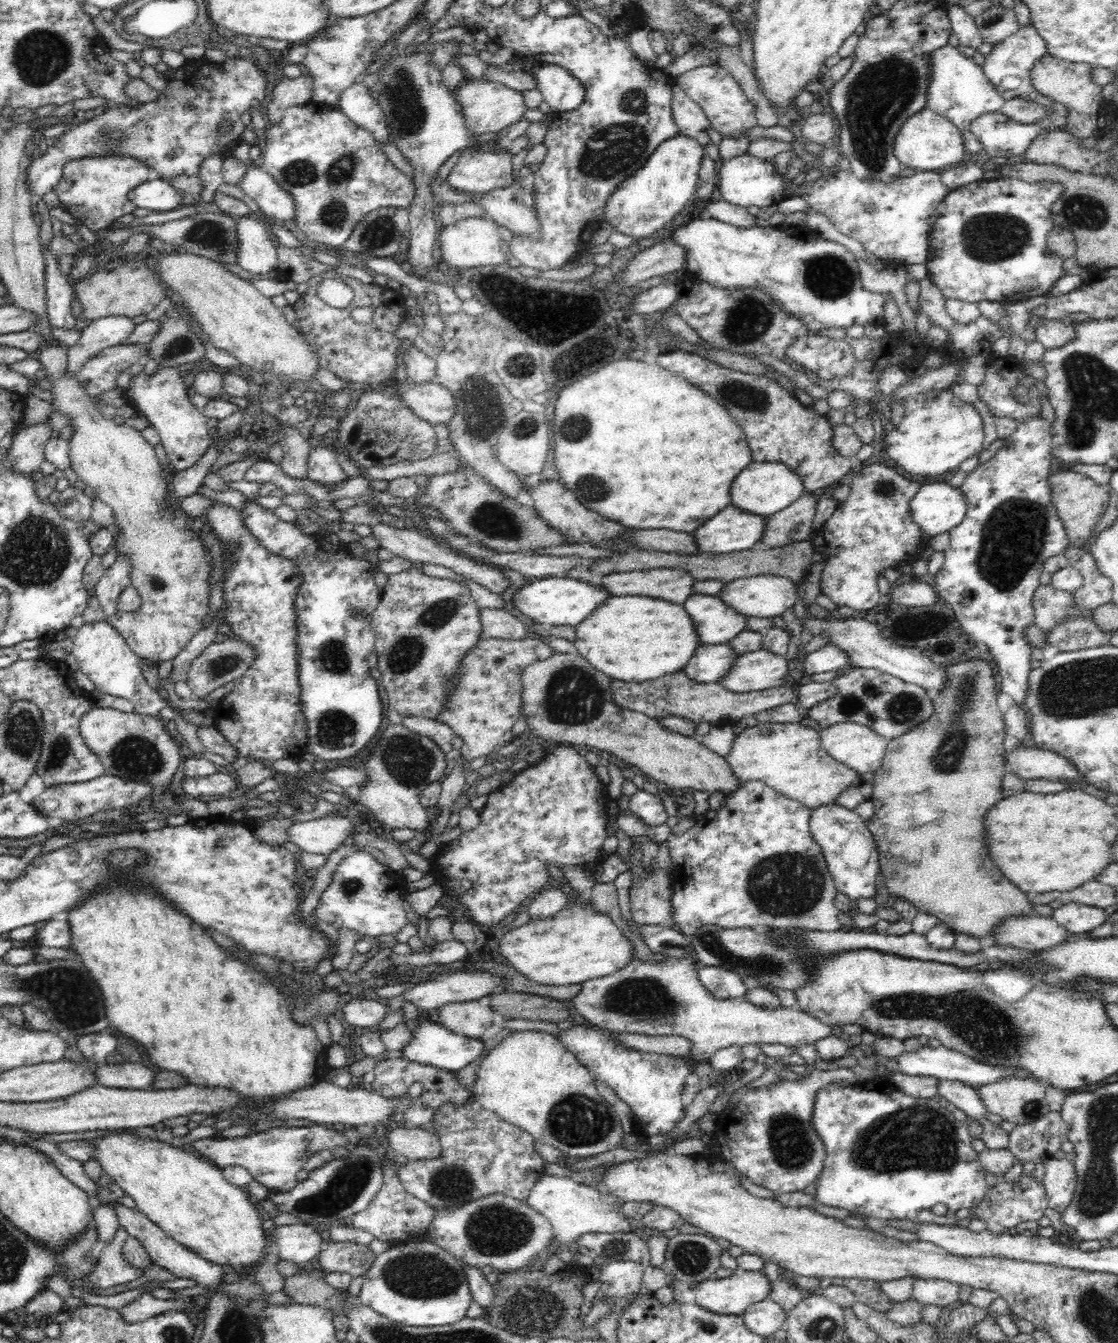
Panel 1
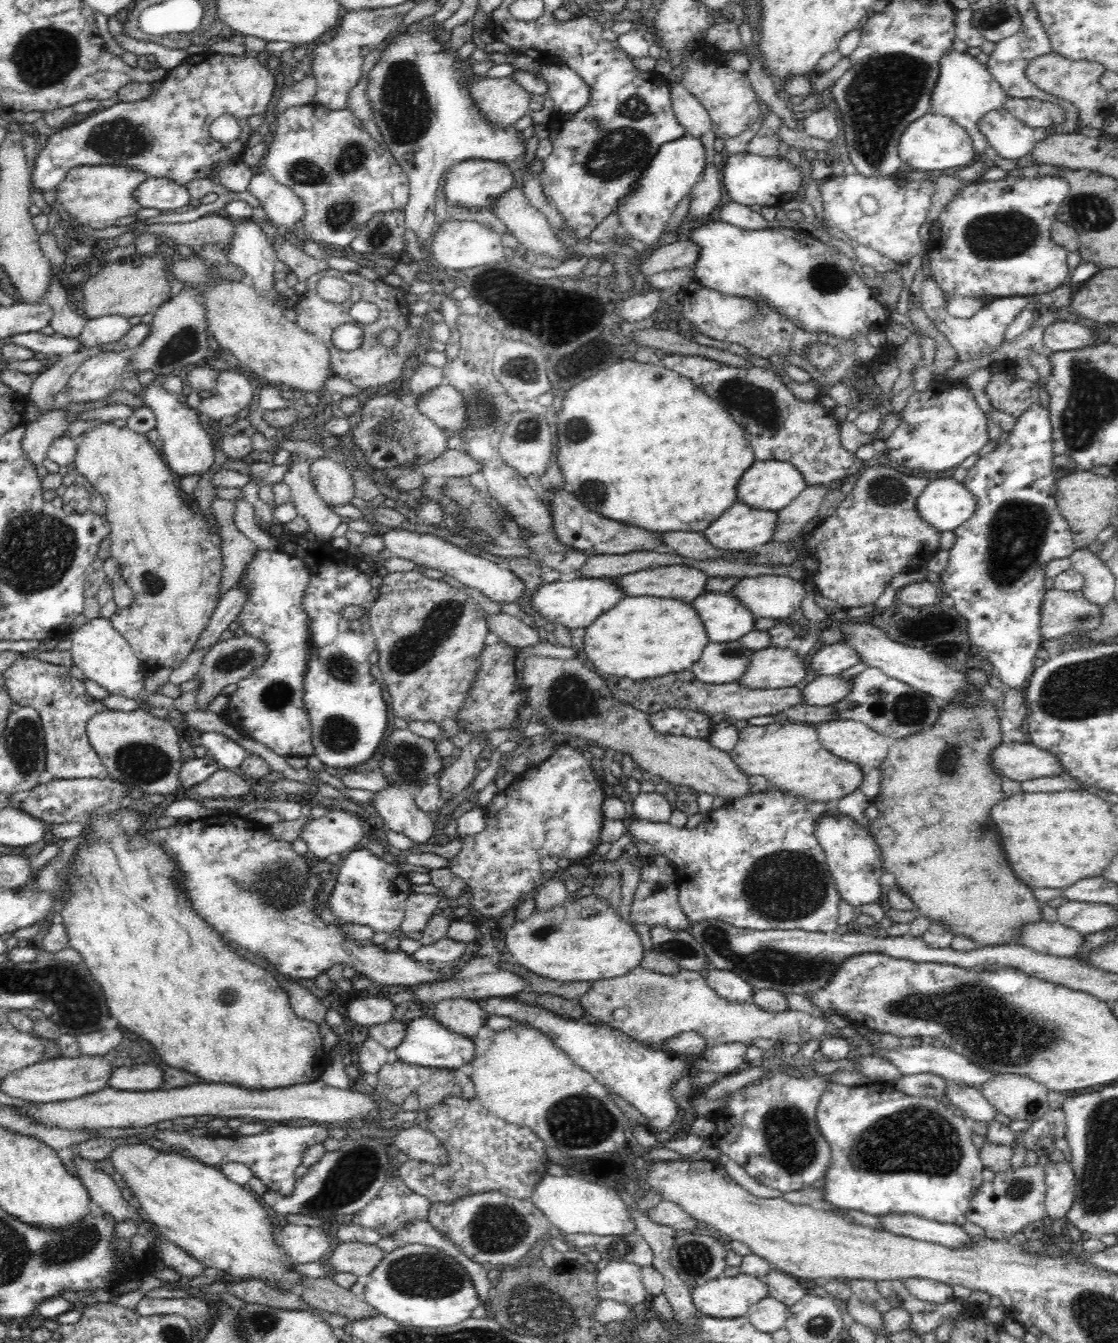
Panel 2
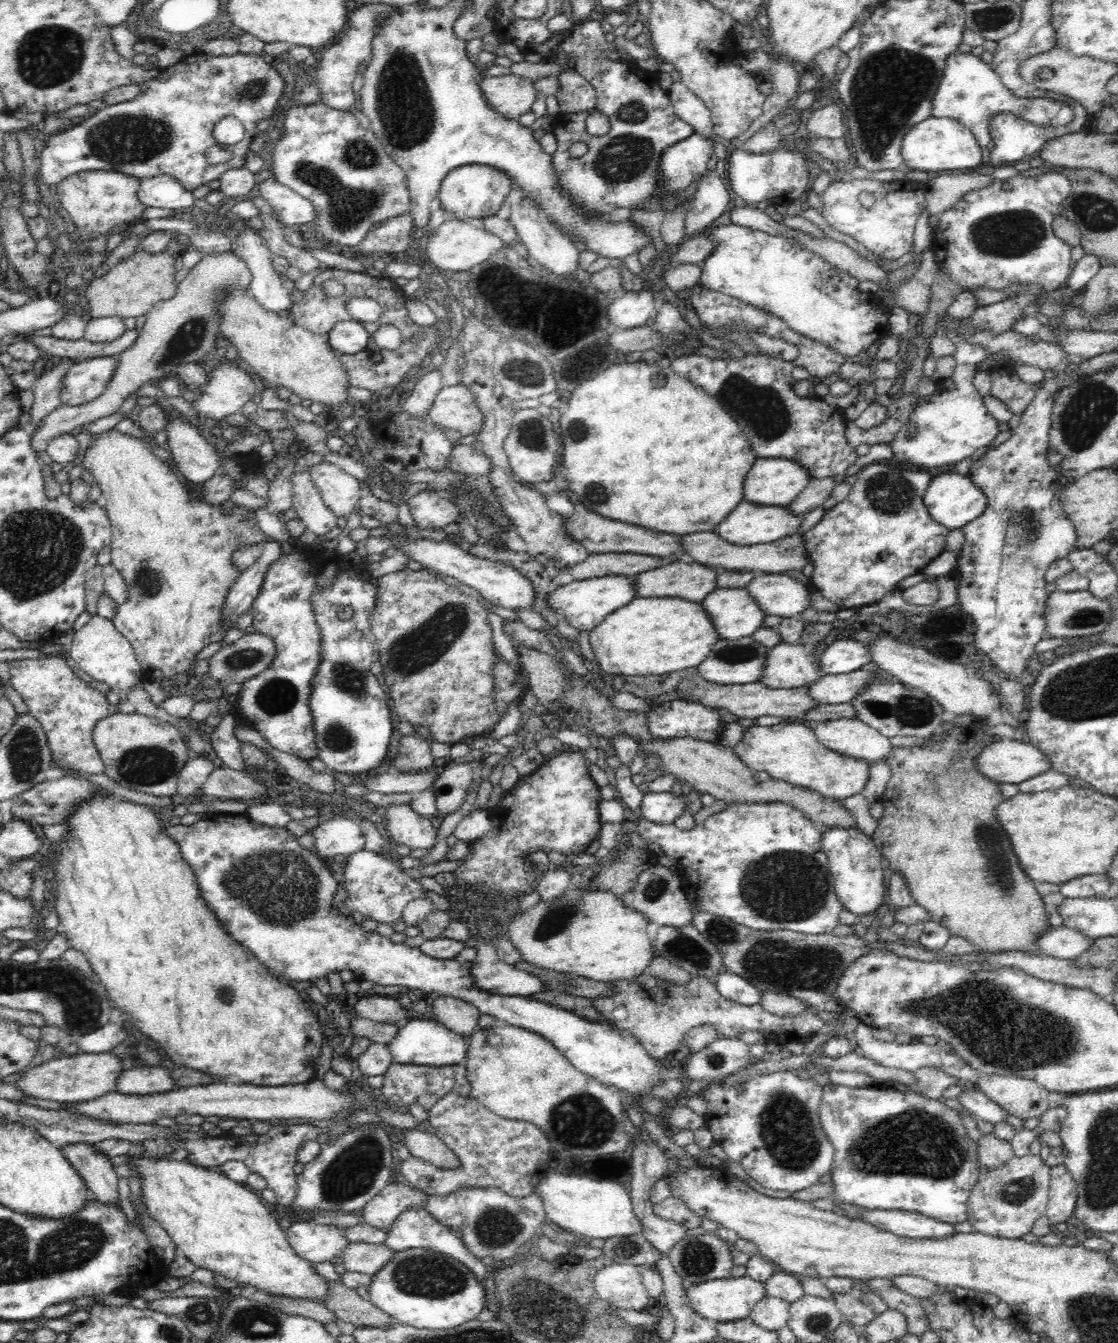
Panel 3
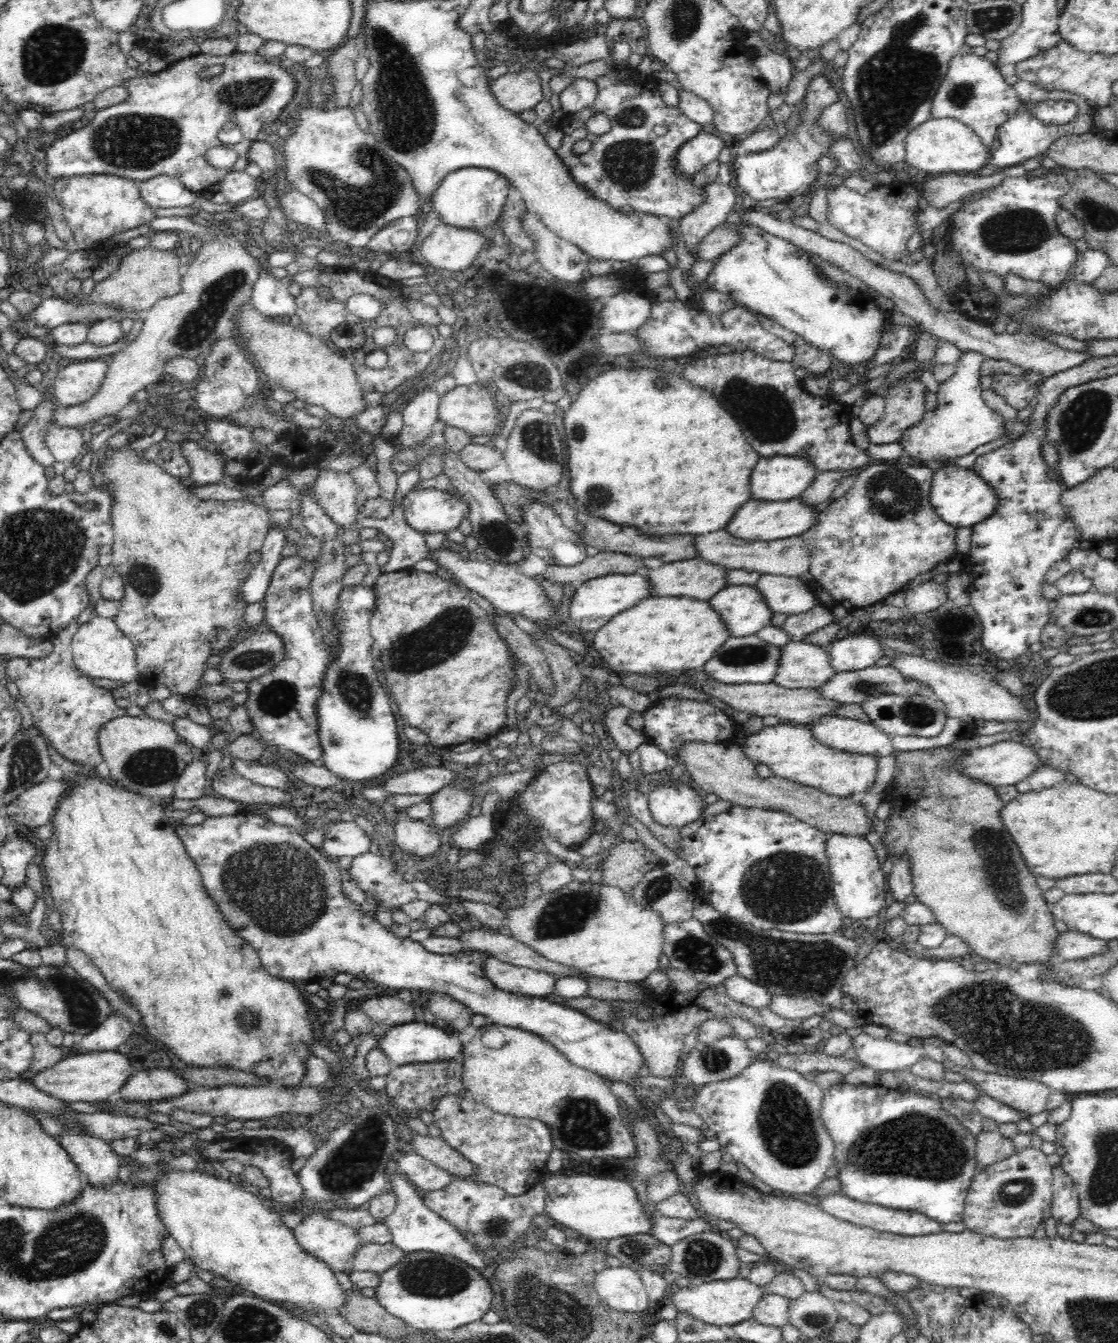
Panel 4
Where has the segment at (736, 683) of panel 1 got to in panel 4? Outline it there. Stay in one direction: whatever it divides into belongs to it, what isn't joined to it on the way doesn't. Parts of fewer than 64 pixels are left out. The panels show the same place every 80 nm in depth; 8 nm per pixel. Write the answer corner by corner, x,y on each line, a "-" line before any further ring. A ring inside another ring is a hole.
804,641
788,642
782,648
778,672
773,684
783,688
820,689
836,671
832,669
828,649

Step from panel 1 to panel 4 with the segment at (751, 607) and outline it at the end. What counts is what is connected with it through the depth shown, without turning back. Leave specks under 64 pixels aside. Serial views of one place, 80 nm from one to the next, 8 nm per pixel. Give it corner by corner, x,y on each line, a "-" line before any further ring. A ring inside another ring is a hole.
761,574
753,584
761,592
767,607
776,614
800,614
816,606
817,595
802,578

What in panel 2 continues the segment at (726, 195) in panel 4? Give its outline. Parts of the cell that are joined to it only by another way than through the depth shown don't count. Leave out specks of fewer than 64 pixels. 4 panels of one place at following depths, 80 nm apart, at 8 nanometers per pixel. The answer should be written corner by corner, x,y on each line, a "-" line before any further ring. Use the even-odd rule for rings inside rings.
706,164
700,181
691,191
691,205
689,213
692,220
706,220
710,214
716,214
722,206
722,181
718,166

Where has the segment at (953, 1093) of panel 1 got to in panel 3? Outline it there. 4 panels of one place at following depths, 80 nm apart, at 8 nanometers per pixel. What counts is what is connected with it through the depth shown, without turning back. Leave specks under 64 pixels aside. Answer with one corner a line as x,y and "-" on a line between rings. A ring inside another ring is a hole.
966,1088
958,1102
974,1115
974,1119
992,1123
992,1125
1004,1122
1007,1112
993,1100
990,1100
983,1092
972,1088

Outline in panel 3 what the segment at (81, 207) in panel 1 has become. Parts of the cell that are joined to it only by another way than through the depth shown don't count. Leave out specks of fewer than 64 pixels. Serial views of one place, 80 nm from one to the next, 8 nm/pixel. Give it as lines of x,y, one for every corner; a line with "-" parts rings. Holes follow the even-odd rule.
88,170
62,180
56,185
56,195
76,225
80,240
86,242
101,235
110,235
112,228
118,224
126,223
130,226
144,220
146,207
140,203
137,196
140,184
141,180
122,172

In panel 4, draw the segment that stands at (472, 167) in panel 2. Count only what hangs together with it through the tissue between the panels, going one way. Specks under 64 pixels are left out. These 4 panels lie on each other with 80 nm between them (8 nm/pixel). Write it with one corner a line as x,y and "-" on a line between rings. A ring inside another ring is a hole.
462,168
450,172
442,180
430,202
434,204
435,213
440,216
442,224
488,234
491,226
498,222
508,201
510,188
509,181
494,169

